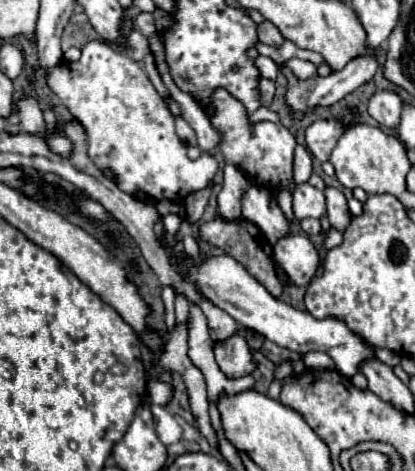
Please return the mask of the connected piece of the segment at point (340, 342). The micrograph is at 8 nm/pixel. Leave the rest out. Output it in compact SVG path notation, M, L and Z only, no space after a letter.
M230 255L212 257L208 261L202 261L200 267L194 267L190 259L186 259L186 263L190 271L188 279L200 285L202 293L210 299L210 303L224 309L240 325L258 331L260 335L274 341L276 345L296 351L300 355L308 351L322 351L334 359L336 371L340 371L346 377L356 375L364 361L376 359L374 349L358 333L354 333L342 319L336 319L336 317L316 319L308 311L294 309L292 305L272 297L234 257Z

